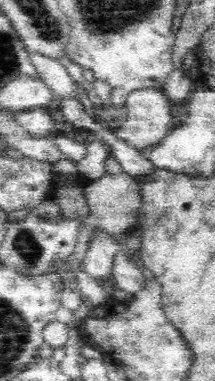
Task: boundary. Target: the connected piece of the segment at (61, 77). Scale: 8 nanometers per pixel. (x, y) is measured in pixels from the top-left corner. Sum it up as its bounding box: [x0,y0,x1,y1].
[31,54,74,98]

